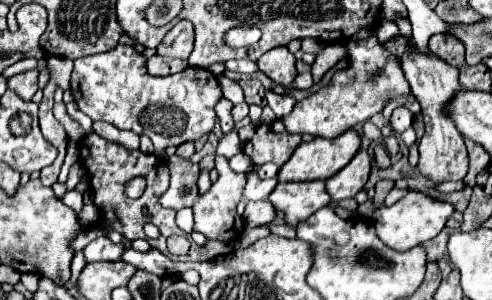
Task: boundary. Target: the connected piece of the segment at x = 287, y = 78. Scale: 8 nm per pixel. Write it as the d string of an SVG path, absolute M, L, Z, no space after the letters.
M273 48L269 52L265 52L259 60L259 70L263 74L267 74L275 84L287 86L295 80L297 70L295 70L295 56L285 48Z

